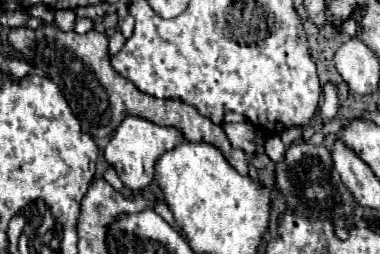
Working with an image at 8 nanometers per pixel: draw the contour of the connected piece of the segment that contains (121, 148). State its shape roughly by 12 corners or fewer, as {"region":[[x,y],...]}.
{"region":[[128,115],[104,149],[122,183],[144,189],[184,141],[176,127]]}

